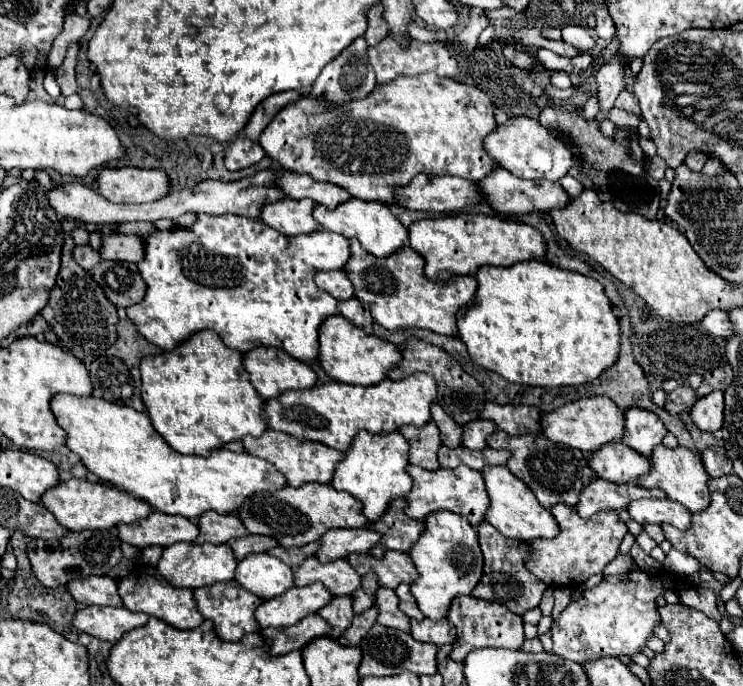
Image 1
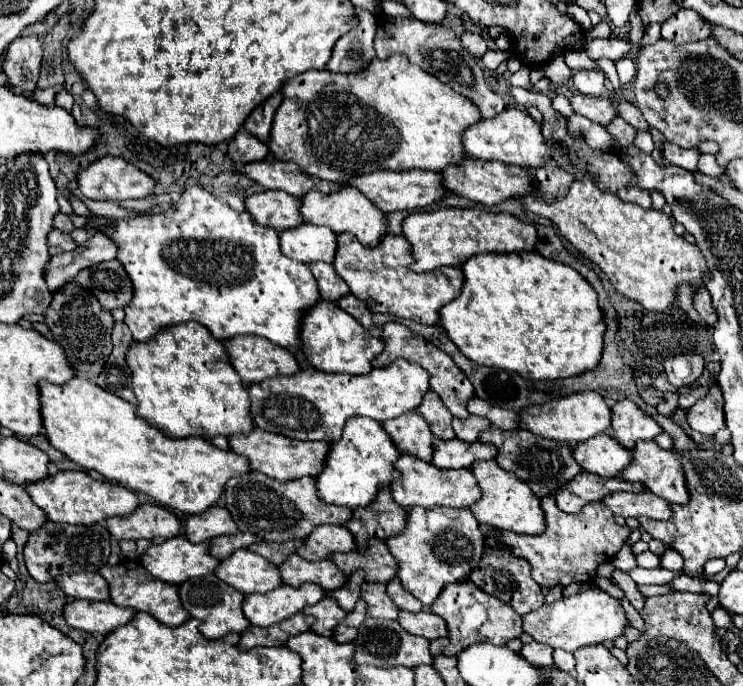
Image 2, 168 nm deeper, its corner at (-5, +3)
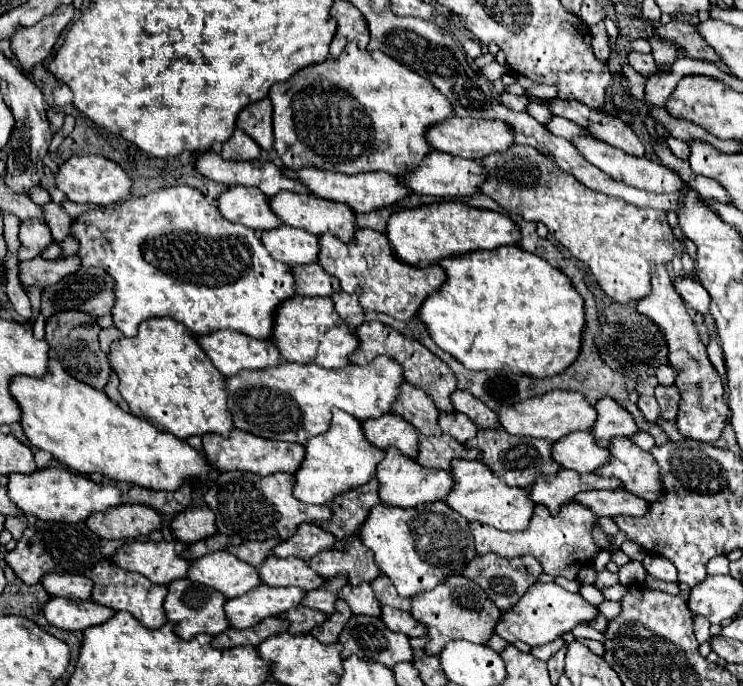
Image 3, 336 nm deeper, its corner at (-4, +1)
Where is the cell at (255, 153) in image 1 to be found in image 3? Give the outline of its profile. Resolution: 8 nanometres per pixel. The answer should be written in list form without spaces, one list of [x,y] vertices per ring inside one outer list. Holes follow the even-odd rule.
[[[235,130],[233,136],[221,146],[221,156],[225,160],[255,160],[261,154],[261,146],[253,142],[243,130]]]

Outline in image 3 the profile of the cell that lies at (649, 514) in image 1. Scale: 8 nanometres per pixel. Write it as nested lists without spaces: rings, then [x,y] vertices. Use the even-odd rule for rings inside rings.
[[[589,490],[589,492],[581,492],[575,498],[579,504],[583,504],[585,508],[593,510],[597,516],[637,516],[641,518],[647,510],[649,510],[649,502],[643,498],[637,498],[635,494],[631,494],[629,490]]]

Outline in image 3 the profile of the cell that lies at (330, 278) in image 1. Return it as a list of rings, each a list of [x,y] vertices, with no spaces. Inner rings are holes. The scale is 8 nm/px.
[[[317,262],[293,270],[297,274],[297,294],[301,296],[331,296],[341,290],[337,278],[331,278]]]

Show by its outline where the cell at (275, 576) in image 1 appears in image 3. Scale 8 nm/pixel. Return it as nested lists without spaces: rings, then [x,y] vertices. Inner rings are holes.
[[[225,550],[205,554],[205,558],[191,562],[187,578],[219,590],[227,598],[243,596],[261,584],[255,566],[239,560],[235,554]]]

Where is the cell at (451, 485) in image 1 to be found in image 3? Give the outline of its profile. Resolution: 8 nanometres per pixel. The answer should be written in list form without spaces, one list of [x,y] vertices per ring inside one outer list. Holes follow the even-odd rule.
[[[387,448],[387,456],[377,466],[377,480],[379,480],[379,498],[389,506],[401,506],[401,508],[415,508],[419,504],[429,502],[443,502],[449,492],[453,490],[453,476],[447,470],[425,470],[419,462],[413,458],[407,458],[397,448]]]

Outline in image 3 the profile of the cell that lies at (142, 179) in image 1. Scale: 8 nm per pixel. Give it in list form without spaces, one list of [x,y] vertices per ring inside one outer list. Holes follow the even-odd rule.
[[[71,156],[67,162],[59,166],[57,188],[63,190],[71,202],[107,206],[113,202],[127,200],[133,190],[133,180],[117,162],[107,160],[103,156]]]

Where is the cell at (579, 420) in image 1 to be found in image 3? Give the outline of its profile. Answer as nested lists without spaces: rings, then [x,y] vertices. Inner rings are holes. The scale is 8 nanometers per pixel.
[[[553,390],[549,394],[535,396],[525,402],[507,406],[505,410],[499,410],[497,416],[499,416],[501,426],[509,434],[533,436],[533,438],[543,438],[547,442],[557,442],[559,438],[563,438],[571,432],[579,432],[579,430],[591,432],[595,426],[595,420],[597,420],[597,410],[587,402],[587,398],[583,394],[567,392],[567,390]]]

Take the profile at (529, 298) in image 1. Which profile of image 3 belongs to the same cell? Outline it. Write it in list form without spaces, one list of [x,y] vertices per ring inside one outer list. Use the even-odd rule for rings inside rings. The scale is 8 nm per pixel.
[[[499,246],[495,250],[477,250],[477,252],[449,256],[449,258],[443,258],[439,264],[447,272],[447,282],[443,284],[443,290],[427,296],[427,300],[419,308],[419,318],[425,322],[435,344],[439,348],[443,348],[445,352],[453,354],[465,368],[469,368],[469,370],[501,370],[501,372],[507,370],[507,372],[525,374],[525,376],[533,376],[533,378],[551,378],[551,376],[557,376],[563,370],[567,370],[577,360],[577,356],[581,352],[583,330],[585,330],[585,302],[583,302],[581,294],[575,290],[575,286],[569,282],[569,278],[561,270],[553,268],[547,260],[543,260],[541,256],[531,254],[527,250],[521,250],[519,246]]]

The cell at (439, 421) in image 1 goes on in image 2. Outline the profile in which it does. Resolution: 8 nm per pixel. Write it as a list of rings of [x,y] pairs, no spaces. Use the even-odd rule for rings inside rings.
[[[428,390],[422,404],[416,408],[416,412],[428,422],[430,430],[434,436],[438,438],[444,438],[444,440],[450,440],[454,438],[454,430],[452,430],[452,414],[446,410],[446,406],[442,404],[442,400],[438,400],[438,396]]]

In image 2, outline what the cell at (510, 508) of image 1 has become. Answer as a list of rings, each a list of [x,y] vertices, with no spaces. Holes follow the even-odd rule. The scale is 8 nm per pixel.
[[[494,460],[474,462],[470,470],[474,472],[474,478],[482,488],[482,500],[470,506],[470,512],[474,512],[474,518],[478,522],[496,526],[500,530],[510,530],[516,534],[540,534],[546,528],[540,500],[534,496],[534,492],[530,492],[528,484],[522,484],[522,480],[502,470]]]

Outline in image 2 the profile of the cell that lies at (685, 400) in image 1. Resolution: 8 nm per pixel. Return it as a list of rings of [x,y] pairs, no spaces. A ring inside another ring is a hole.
[[[664,392],[662,402],[656,404],[656,410],[662,416],[672,416],[672,412],[678,408],[678,394],[676,392]]]

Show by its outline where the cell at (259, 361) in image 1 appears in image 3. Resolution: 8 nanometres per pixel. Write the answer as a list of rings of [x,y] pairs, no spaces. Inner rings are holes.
[[[221,330],[197,340],[223,376],[235,376],[247,368],[263,370],[281,364],[279,348],[271,338],[257,340],[233,330]]]

